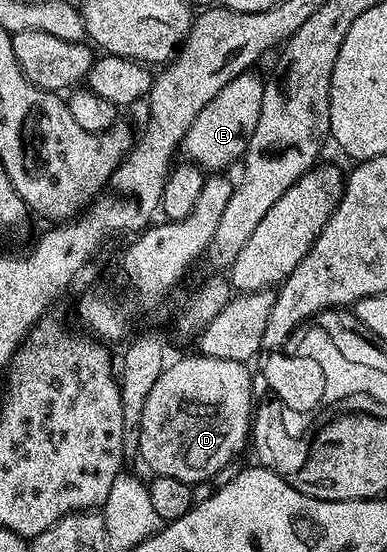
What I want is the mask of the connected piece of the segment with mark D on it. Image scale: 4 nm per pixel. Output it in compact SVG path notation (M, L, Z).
M193 354L184 356L165 367L164 373L154 382L150 394L146 394L146 406L142 406L141 444L139 458L145 460L157 476L178 478L194 485L213 476L228 462L239 457L250 440L254 415L254 397L251 384L253 373L247 363L230 362L226 358L210 358Z

